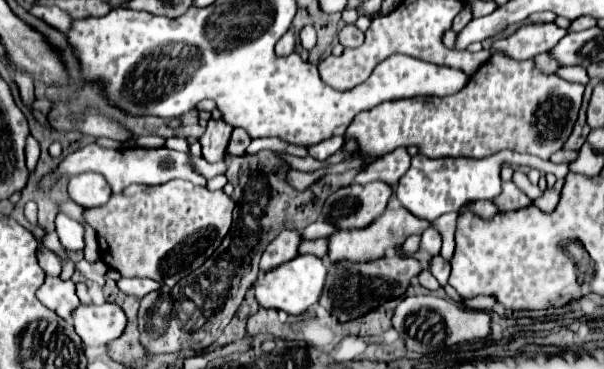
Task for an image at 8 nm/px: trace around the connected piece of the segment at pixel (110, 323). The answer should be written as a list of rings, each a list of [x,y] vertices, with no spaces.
[[[117,304],[79,306],[73,314],[75,330],[87,346],[107,346],[119,338],[127,326],[127,316]]]

